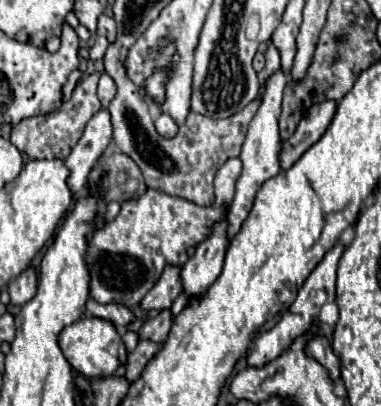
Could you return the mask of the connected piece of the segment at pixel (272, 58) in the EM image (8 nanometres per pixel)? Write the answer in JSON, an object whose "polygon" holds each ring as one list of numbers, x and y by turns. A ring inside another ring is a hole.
{"polygon":[[270,42,268,50,264,52,264,56,266,56,266,68,258,74,260,76,260,84,266,82,266,76,270,76,270,72,276,72,280,68,280,52,272,42]]}

